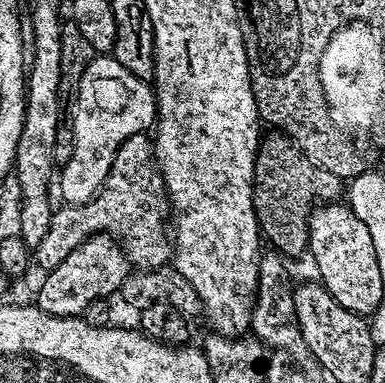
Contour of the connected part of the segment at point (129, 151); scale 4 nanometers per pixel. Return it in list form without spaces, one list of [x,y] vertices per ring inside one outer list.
[[[135,133],[130,135],[130,139],[126,139],[112,153],[112,166],[108,171],[108,177],[104,180],[104,187],[96,194],[92,200],[87,201],[84,205],[74,205],[71,207],[60,207],[53,212],[52,218],[48,223],[48,229],[42,235],[42,239],[34,246],[34,261],[41,265],[41,270],[47,271],[58,267],[58,263],[62,263],[62,259],[66,259],[66,255],[70,255],[70,251],[74,251],[74,247],[78,247],[78,243],[82,243],[93,233],[102,233],[107,231],[117,241],[121,242],[125,250],[137,249],[136,254],[131,254],[130,261],[137,270],[163,270],[167,261],[170,261],[170,245],[164,242],[164,237],[160,234],[160,213],[156,209],[148,209],[148,197],[144,193],[140,193],[144,189],[144,172],[150,169],[152,161],[152,142],[144,133]]]

